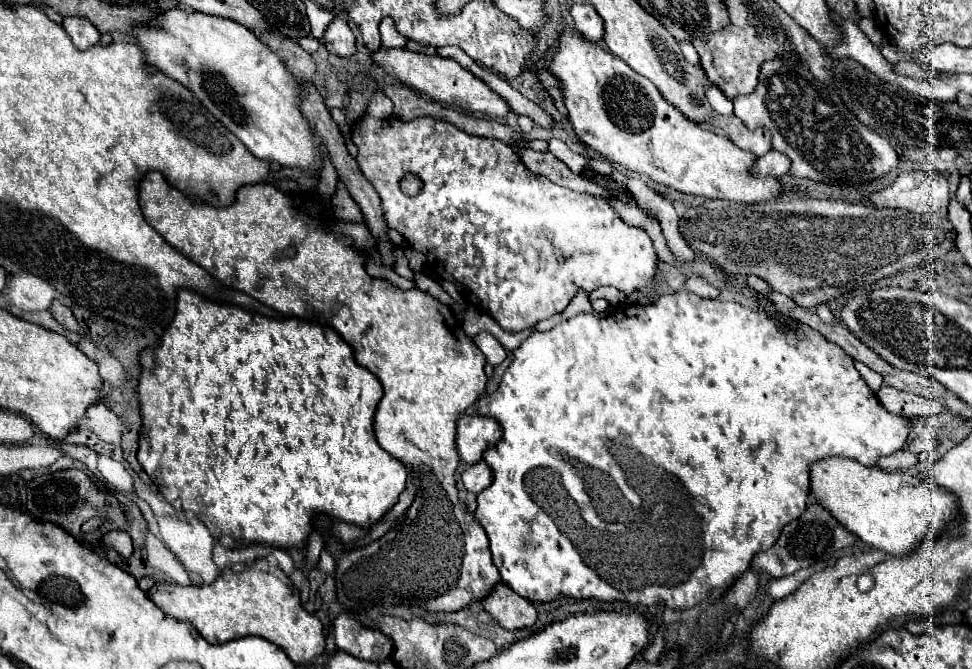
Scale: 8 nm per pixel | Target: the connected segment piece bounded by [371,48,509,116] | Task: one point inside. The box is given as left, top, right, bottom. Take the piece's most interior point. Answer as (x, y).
(442, 79)

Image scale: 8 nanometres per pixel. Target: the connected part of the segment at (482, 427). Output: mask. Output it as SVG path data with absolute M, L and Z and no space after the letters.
M469 412L457 420L457 454L463 464L473 466L481 460L489 446L495 446L501 438L501 428L491 418L475 416Z

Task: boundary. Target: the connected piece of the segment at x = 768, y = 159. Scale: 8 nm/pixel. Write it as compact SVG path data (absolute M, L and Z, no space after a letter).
M767 152L765 156L757 158L757 162L751 166L751 174L759 178L781 178L787 174L787 156L781 156L781 152Z

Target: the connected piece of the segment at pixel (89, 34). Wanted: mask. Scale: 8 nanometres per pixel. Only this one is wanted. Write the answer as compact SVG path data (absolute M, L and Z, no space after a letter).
M67 16L67 18L63 18L63 28L67 30L67 34L71 36L73 44L79 50L85 50L85 48L99 42L99 30L85 16Z

